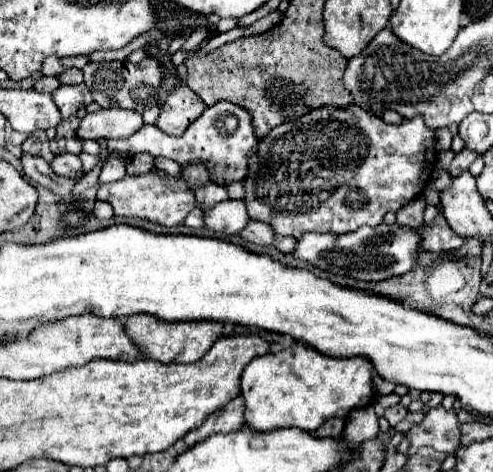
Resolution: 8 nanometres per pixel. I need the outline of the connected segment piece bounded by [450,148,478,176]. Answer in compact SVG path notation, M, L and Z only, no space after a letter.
M462 150L462 152L458 152L456 156L454 156L454 160L452 160L452 164L450 164L450 174L452 176L458 176L458 172L462 172L462 170L468 170L468 166L476 160L476 152L472 152L472 150Z

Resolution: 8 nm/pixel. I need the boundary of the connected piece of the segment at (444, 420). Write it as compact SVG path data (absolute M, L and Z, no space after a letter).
M442 404L430 408L426 418L408 432L410 452L412 456L420 446L432 446L444 454L456 454L460 446L460 422L456 418L454 408L446 410Z

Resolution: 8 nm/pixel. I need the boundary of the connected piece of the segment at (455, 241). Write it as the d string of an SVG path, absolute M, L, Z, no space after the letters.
M442 214L430 226L422 228L422 250L444 252L444 250L456 250L460 246L462 238L450 230Z

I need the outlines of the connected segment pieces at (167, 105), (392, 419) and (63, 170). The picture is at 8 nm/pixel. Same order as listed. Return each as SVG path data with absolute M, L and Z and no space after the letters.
M186 84L174 88L162 104L156 126L168 136L182 136L184 130L206 110L206 104Z
M396 404L396 406L390 406L390 408L384 412L384 418L386 418L388 424L394 428L398 422L404 420L406 414L408 414L408 410L406 410L402 404Z
M58 154L54 160L52 160L52 170L58 174L58 176L66 176L66 178L78 178L84 174L82 170L82 162L78 156L74 154Z

